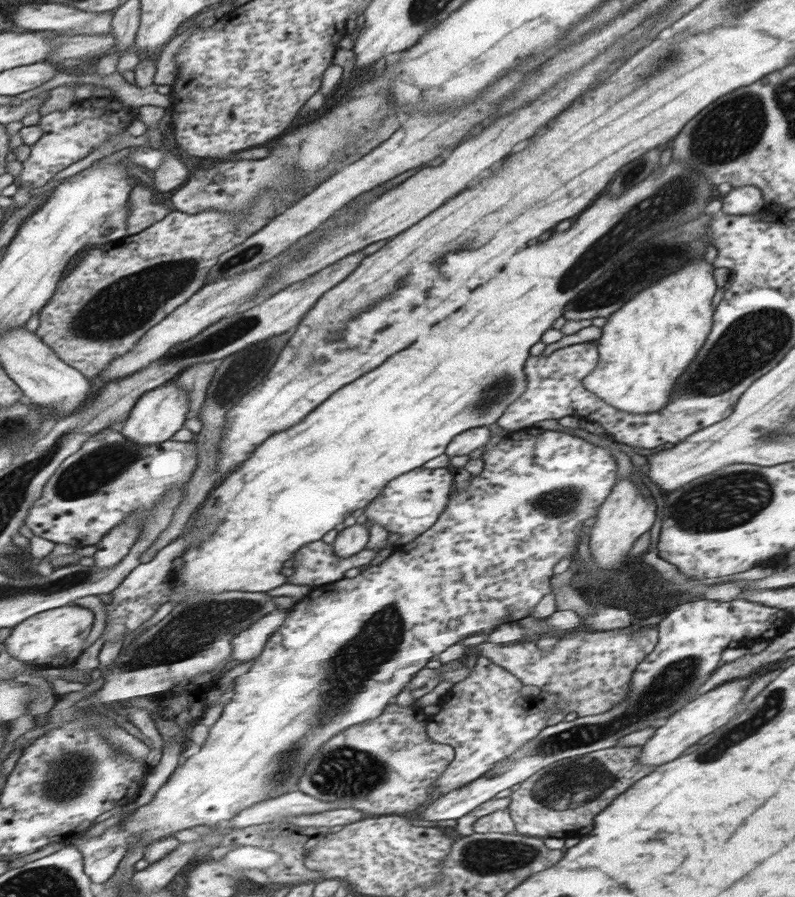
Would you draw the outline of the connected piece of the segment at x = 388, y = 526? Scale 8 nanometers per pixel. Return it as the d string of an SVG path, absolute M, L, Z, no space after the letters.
M447 466L435 470L415 468L405 476L389 480L389 484L385 484L384 490L377 493L376 498L364 507L362 513L367 520L383 526L388 533L401 534L401 542L405 536L413 540L417 534L425 532L425 528L429 528L437 520L437 516L441 514L441 510L449 500L451 486L453 486L453 474L447 470Z

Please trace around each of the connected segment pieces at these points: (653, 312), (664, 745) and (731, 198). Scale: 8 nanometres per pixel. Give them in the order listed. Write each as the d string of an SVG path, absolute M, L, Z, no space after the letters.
M693 260L685 264L683 270L677 270L669 278L661 278L653 286L645 288L641 294L625 302L621 310L613 312L605 318L601 326L600 337L595 341L599 347L597 366L589 372L583 382L588 392L595 394L605 404L627 413L653 413L661 411L670 398L675 380L683 375L683 370L689 366L697 350L703 346L711 328L711 298L717 290L711 266L701 260Z
M741 678L741 680L729 680L725 684L720 684L711 690L701 694L689 701L685 706L673 712L663 724L655 727L653 735L649 740L640 746L640 762L643 766L662 766L671 760L675 760L683 754L685 748L693 746L699 742L699 738L711 734L715 728L725 726L725 722L735 714L739 698L743 696L743 690L751 684L751 678Z
M753 186L731 188L721 202L720 213L733 215L755 215L761 213L766 205L760 190Z

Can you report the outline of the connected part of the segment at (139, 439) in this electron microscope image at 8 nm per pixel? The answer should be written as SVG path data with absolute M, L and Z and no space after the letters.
M177 379L150 390L132 408L128 420L126 420L121 431L131 442L140 444L141 447L149 447L150 444L161 444L171 440L181 428L185 426L185 419L191 408L191 399L183 389L177 387Z

